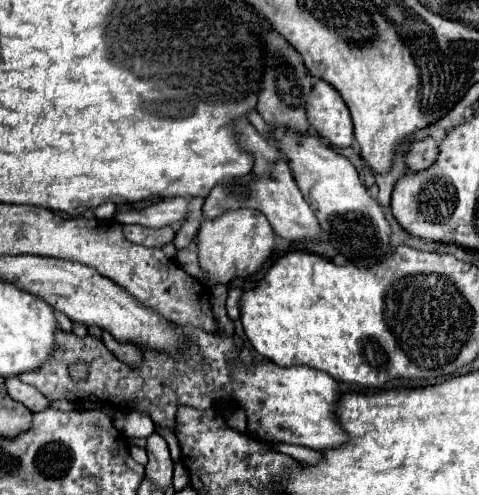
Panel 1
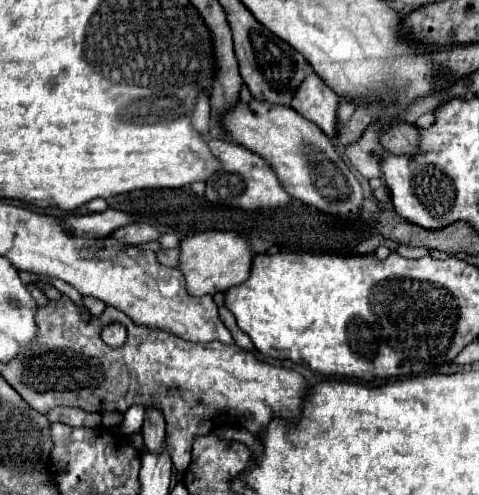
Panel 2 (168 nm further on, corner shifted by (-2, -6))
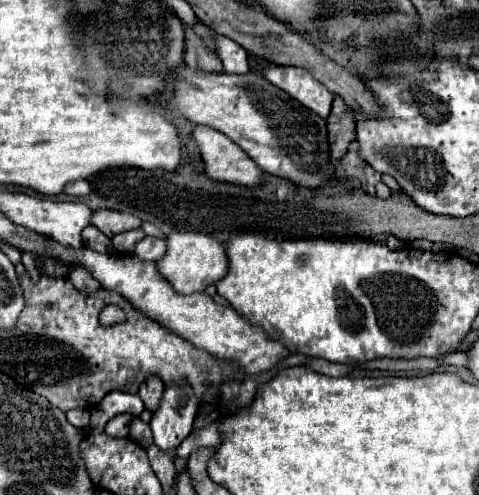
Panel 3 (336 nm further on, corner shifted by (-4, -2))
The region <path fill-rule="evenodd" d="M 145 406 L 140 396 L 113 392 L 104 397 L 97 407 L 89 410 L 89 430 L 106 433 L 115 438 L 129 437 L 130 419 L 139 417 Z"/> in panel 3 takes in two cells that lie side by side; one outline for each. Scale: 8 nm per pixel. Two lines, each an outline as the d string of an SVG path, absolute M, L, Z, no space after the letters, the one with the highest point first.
M113 392L104 397L97 407L89 410L91 421L89 430L103 433L106 423L114 416L130 414L139 417L145 406L140 396L131 393Z
M122 414L114 416L106 423L103 433L115 438L129 437L130 419L133 418L130 414Z

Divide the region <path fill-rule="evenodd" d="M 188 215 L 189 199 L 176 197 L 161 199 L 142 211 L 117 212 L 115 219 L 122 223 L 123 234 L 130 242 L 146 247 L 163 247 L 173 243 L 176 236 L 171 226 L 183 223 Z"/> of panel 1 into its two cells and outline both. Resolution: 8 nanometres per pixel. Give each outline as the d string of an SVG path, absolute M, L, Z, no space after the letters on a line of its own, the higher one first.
M176 197L161 199L147 206L145 210L131 209L128 212L117 212L116 221L122 225L141 225L147 228L162 228L177 222L183 223L189 215L189 199Z
M123 225L123 234L134 244L146 247L163 247L174 241L176 233L169 227L147 228L141 225Z

